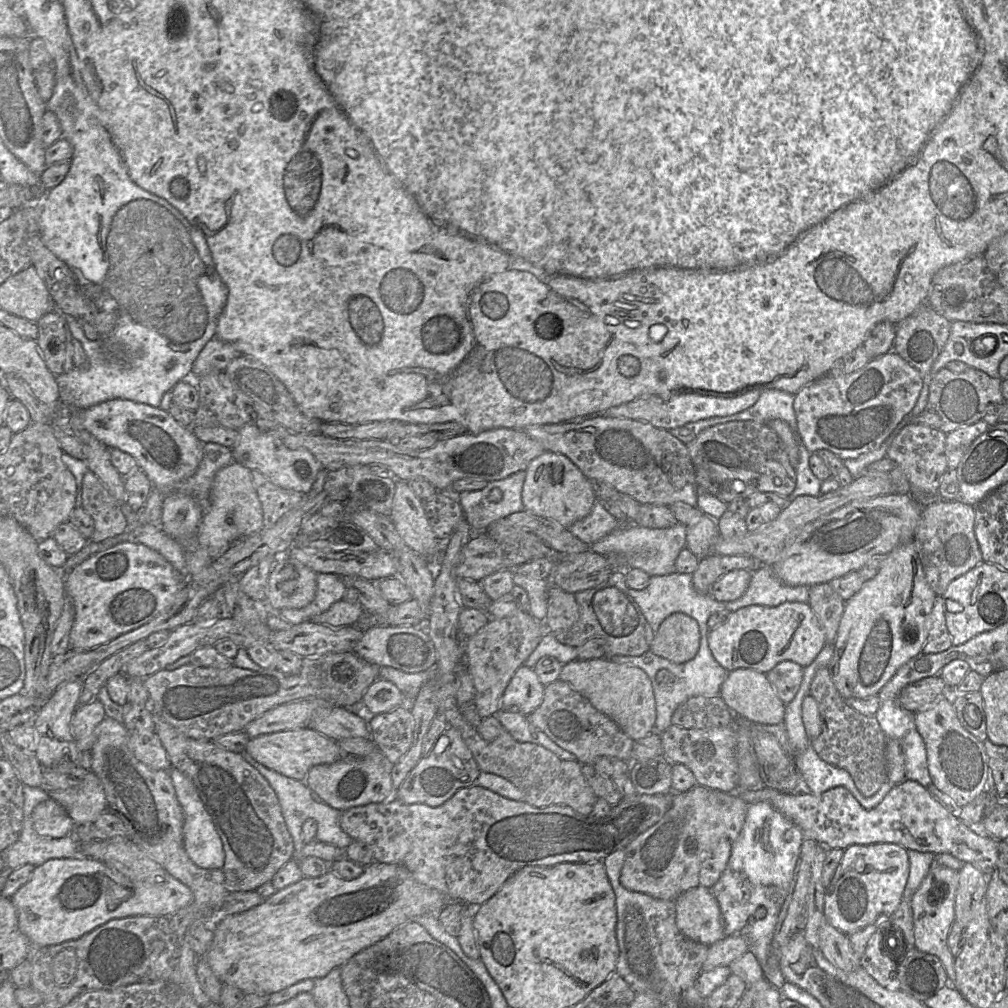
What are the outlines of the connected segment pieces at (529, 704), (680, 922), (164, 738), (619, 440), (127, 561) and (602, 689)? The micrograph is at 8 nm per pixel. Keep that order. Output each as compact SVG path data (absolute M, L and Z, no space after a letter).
M520 666L508 683L500 700L499 711L517 712L528 716L542 703L545 686L533 668Z
M698 884L674 902L676 925L689 939L710 946L726 936L720 907L711 888Z
M154 714L153 721L155 732L172 767L182 772L194 784L221 838L225 853L222 872L227 892L255 891L259 886L270 882L278 870L293 858L294 844L287 829L277 795L269 782L240 753L221 748L213 741L188 738Z
M592 415L568 423L532 425L519 430L541 442L546 451L566 456L590 481L608 483L640 504L669 507L676 502L684 502L693 507L697 505L699 490L688 448L667 430L656 428L644 421L609 415Z
M134 540L120 542L85 559L65 575L65 596L72 598L75 617L70 631L70 648L91 649L134 630L168 609L185 579L160 553Z
M605 657L589 660L576 659L563 665L558 679L570 684L587 698L596 710L610 717L634 742L654 732L656 707L653 687L648 675L641 668L616 663Z

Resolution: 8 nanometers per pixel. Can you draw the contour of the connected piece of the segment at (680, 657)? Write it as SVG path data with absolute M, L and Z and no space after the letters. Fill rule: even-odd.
M676 612L669 615L654 633L650 650L673 663L685 663L696 655L700 630L692 617Z

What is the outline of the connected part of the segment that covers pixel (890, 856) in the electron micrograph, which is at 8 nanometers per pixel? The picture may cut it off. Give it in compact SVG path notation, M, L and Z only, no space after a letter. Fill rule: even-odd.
M895 843L853 844L844 850L841 862L824 893L824 917L833 927L852 934L874 923L879 916L891 916L903 900L910 871L907 849Z

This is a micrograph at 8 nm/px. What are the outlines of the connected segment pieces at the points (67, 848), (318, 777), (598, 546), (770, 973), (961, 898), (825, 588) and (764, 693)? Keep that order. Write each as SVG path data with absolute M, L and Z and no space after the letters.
M23 786L23 794L23 827L20 837L1 852L6 868L13 870L25 864L37 867L50 859L78 856L78 843L72 836L43 837L33 828L33 809L48 799L49 793L43 788Z
M376 748L357 762L341 759L330 764L315 765L310 769L305 783L319 800L336 810L345 811L356 806L386 801L393 792L392 766L386 756Z
M631 522L619 526L617 529L595 542L589 548L594 553L603 556L622 556L626 568L639 568L650 577L674 573L675 562L679 553L686 547L687 527L676 523L668 528L645 528Z
M769 903L765 907L765 917L752 918L738 933L747 940L749 950L756 956L767 981L778 989L786 981L781 974L779 957L772 953L771 941L782 906L777 908L776 903Z
M964 863L958 871L959 882L955 898L955 921L967 927L975 906L986 896L988 875L971 863Z
M829 583L809 587L808 604L815 613L825 634L825 644L834 643L844 613L844 603Z
M748 668L730 671L720 695L735 715L748 721L764 725L784 721L785 704L762 672Z

